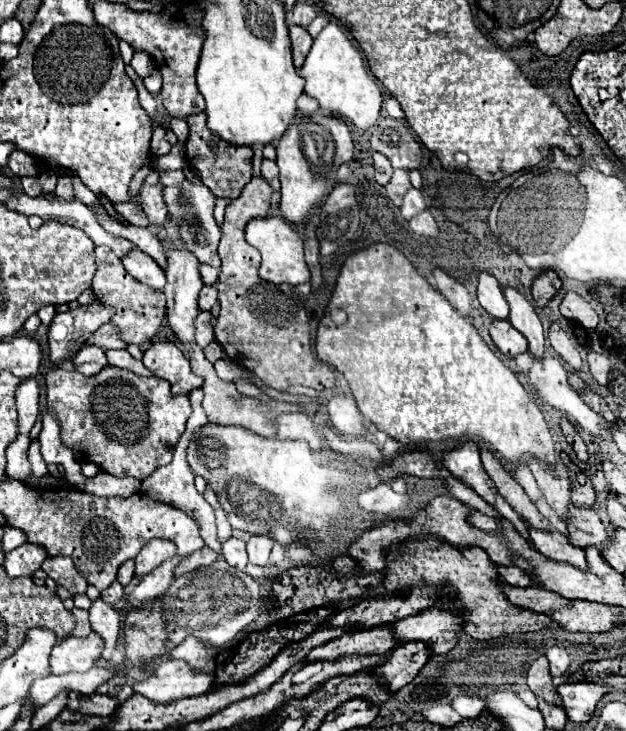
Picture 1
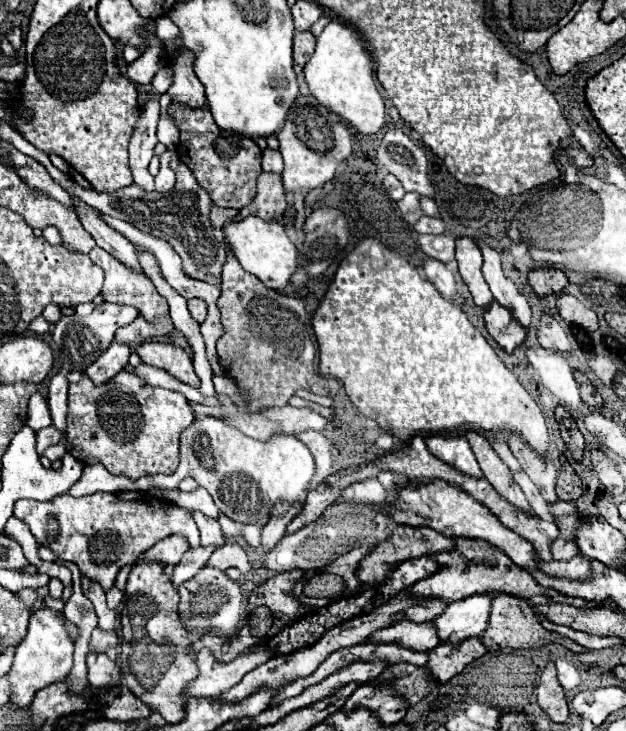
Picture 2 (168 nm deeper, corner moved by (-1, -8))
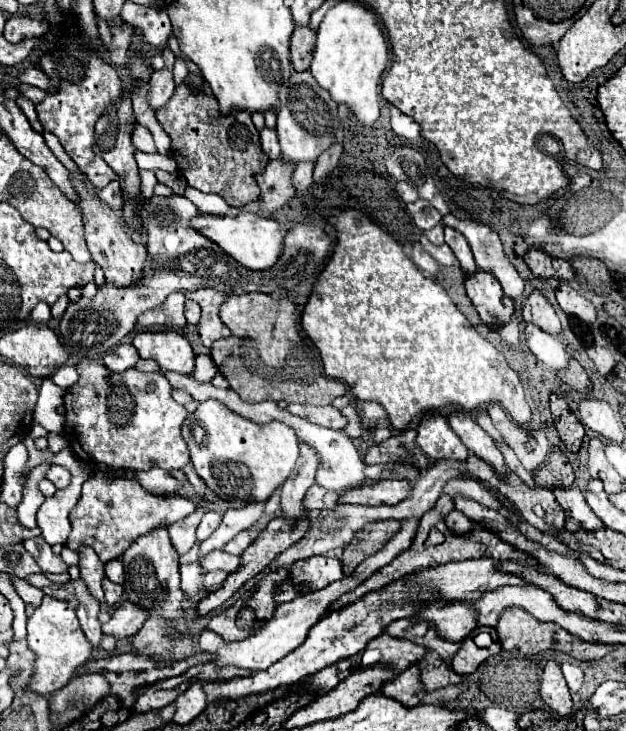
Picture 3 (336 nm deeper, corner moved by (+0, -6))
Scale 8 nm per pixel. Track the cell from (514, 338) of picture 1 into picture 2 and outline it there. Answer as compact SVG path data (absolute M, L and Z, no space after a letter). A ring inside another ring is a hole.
M492 302L492 306L484 312L484 320L486 320L488 334L508 354L514 352L526 340L526 330L498 302Z

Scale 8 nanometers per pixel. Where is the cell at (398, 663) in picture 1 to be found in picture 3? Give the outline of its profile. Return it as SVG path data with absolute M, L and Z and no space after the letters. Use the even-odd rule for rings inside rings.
M477 626L477 628L461 642L461 650L459 650L459 654L453 656L451 668L453 668L457 674L471 674L471 672L475 672L489 656L495 656L495 654L499 654L499 652L501 652L501 646L499 646L499 638L497 638L497 634L495 634L495 628L481 628L481 626ZM481 632L491 634L491 638L493 638L493 644L491 644L491 646L479 648L479 646L473 642L473 638L475 638L477 634L481 634Z

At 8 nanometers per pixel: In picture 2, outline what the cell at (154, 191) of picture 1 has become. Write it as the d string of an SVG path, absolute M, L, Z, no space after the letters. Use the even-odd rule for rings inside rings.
M152 96L148 104L142 108L142 114L136 122L134 136L130 140L130 168L134 184L138 184L146 192L154 192L154 178L148 172L148 162L154 154L154 146L158 144L156 138L156 124L158 124L158 96Z

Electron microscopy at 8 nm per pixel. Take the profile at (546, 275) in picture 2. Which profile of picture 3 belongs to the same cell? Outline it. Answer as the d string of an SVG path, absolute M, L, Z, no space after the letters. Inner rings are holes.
M529 250L525 254L525 262L531 268L531 272L539 278L551 278L557 276L557 258L541 252L541 250Z

